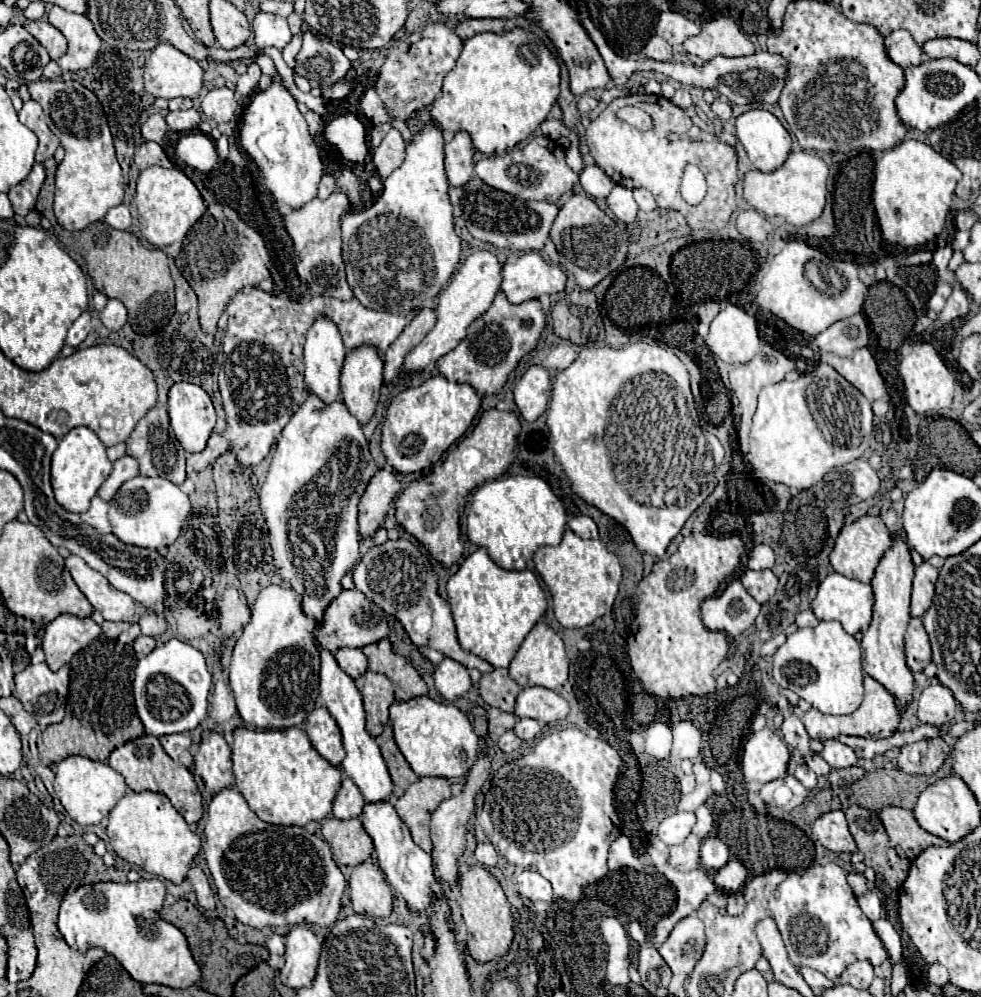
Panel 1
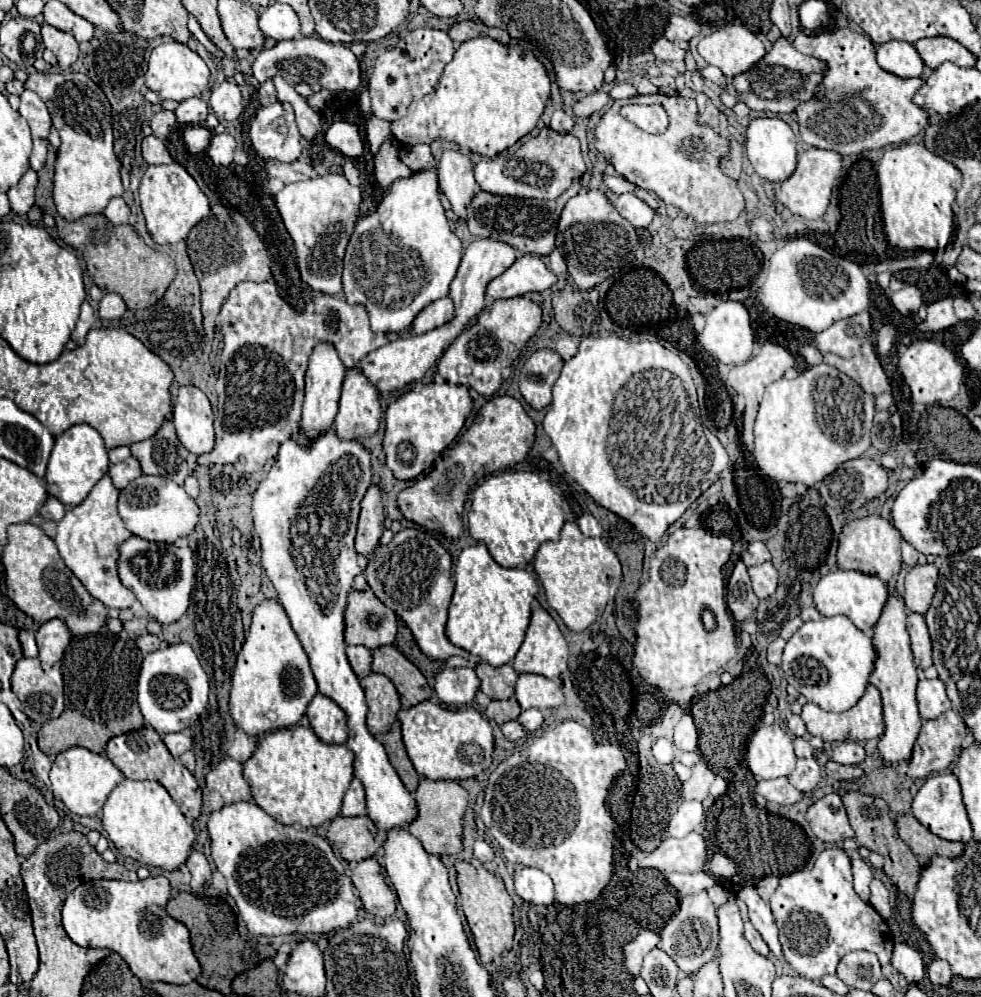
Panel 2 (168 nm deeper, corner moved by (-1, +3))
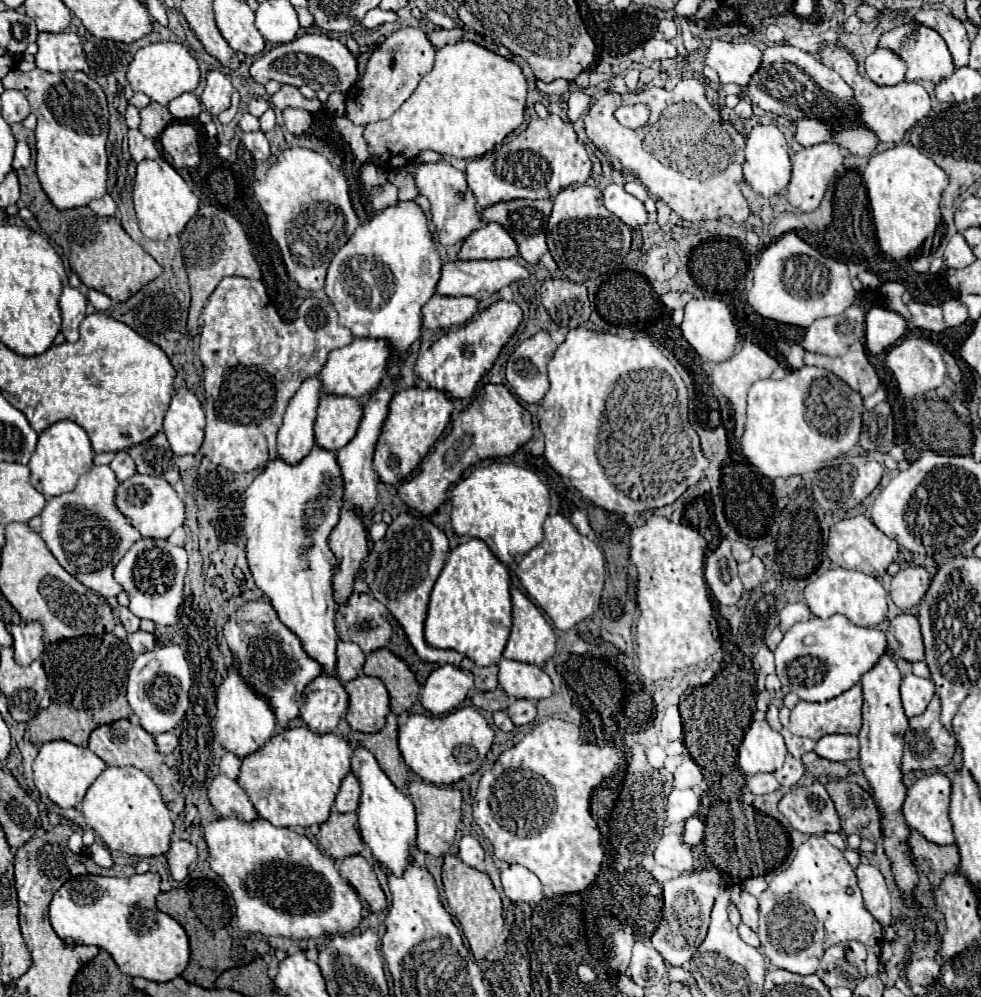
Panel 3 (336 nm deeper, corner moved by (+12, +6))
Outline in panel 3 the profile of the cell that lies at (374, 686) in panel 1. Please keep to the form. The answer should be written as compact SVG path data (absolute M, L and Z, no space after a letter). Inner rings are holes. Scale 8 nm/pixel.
M358 676L344 684L350 706L346 714L346 722L352 730L360 732L378 732L386 724L386 716L390 712L390 696L386 686L372 676Z

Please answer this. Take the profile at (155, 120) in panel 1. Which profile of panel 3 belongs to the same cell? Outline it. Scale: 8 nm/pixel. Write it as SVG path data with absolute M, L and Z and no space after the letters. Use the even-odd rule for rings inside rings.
M150 102L146 108L142 108L140 118L140 132L146 138L158 138L164 132L164 128L172 122L170 110L158 102Z

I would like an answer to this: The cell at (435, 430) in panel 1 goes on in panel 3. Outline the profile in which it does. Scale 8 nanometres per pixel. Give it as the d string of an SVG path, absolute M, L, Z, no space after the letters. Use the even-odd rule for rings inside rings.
M406 388L396 392L374 452L374 470L380 476L380 482L398 484L408 478L448 426L450 414L452 402L434 388Z

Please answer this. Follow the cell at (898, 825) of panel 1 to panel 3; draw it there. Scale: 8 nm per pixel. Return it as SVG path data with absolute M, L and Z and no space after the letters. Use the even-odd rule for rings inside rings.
M910 830L910 850L916 858L916 864L920 870L928 876L928 880L934 886L940 886L942 878L946 874L954 874L960 868L960 856L958 856L958 846L938 846L928 842L922 834L916 830Z

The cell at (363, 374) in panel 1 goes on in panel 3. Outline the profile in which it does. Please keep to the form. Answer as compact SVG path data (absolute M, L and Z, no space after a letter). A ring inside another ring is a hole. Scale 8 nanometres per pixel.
M322 396L314 424L316 444L336 452L346 446L362 420L362 406L348 396Z

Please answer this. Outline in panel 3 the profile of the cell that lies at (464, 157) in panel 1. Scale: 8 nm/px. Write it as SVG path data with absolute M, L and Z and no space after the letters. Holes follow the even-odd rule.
M442 160L436 164L420 164L414 176L414 182L416 182L418 194L430 200L430 218L436 226L438 242L442 246L454 246L458 242L464 242L482 224L482 220L478 218L474 192L468 188L464 172L456 170L450 162Z

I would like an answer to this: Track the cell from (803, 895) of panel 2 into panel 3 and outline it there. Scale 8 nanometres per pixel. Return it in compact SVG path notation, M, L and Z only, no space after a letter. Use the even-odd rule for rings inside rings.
M808 836L800 844L790 868L774 876L760 894L760 924L756 934L768 960L794 974L814 974L824 950L848 940L858 940L866 946L866 972L868 976L878 974L882 926L862 902L854 868L824 836ZM848 886L854 890L852 896L846 894Z

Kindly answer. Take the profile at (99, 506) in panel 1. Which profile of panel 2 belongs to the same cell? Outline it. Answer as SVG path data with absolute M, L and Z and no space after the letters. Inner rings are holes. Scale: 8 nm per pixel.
M105 475L87 495L81 505L67 507L65 517L57 525L55 543L65 565L73 571L73 575L83 583L93 599L99 599L105 607L129 609L135 603L133 591L121 585L117 577L117 545L129 539L133 533L125 529L119 513L117 513L117 497L119 491L113 487L111 477Z

